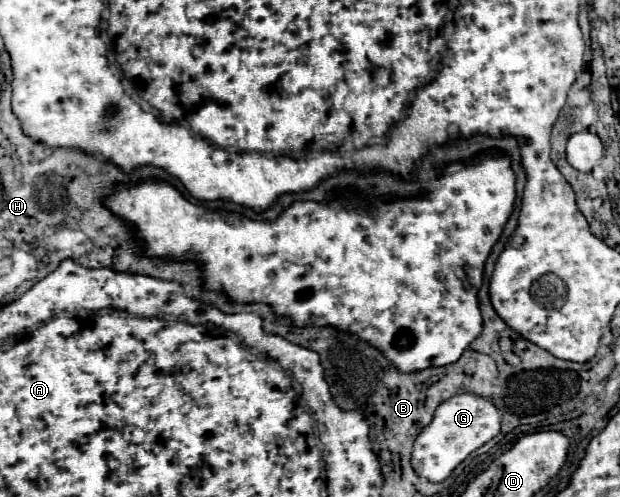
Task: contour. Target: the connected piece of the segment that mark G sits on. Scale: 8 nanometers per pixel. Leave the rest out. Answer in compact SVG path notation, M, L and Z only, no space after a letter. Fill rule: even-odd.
M468 393L456 395L436 409L432 423L416 437L412 451L412 467L418 475L430 481L444 481L454 471L454 467L458 467L472 451L498 435L498 431L500 413L492 401Z

